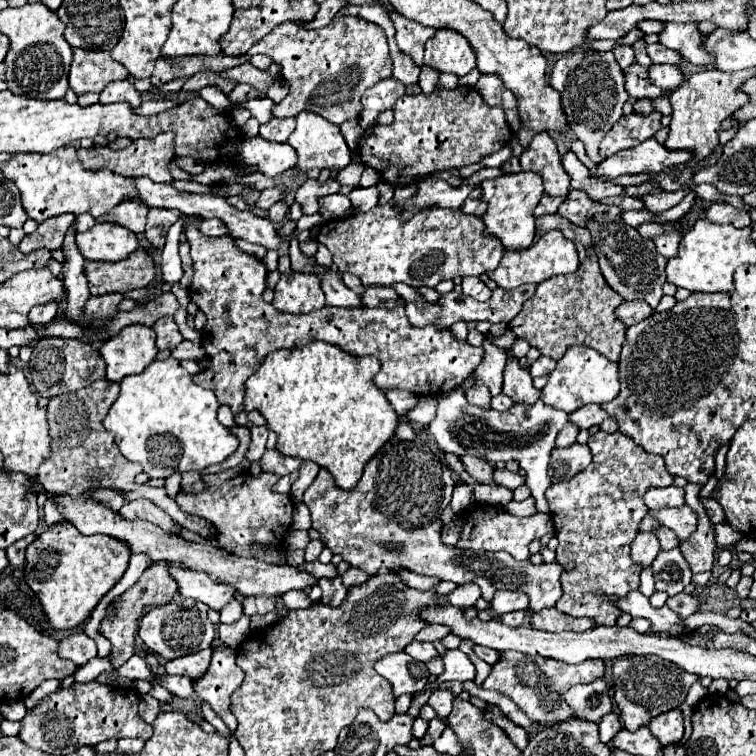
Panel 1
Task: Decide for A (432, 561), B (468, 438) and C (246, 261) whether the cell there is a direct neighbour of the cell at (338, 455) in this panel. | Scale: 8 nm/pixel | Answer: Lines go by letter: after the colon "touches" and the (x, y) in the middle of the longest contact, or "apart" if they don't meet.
A: touches (363, 467)
B: apart
C: touches (323, 342)

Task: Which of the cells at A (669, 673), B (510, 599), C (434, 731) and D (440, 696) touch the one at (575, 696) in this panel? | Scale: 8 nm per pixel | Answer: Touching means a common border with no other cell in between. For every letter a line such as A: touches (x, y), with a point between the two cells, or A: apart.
A: touches (612, 697)
B: apart
C: apart
D: apart

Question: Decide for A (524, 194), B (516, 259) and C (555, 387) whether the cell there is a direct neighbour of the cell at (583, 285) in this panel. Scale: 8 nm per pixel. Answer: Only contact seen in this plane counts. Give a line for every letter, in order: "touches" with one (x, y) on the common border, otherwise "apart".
A: touches (535, 225)
B: touches (561, 232)
C: touches (592, 349)

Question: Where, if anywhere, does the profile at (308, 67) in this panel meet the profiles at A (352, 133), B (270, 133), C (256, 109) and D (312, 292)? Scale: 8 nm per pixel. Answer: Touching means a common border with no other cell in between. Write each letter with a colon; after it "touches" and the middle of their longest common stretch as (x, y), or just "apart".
A: touches (347, 120)
B: touches (284, 117)
C: touches (271, 110)
D: apart

